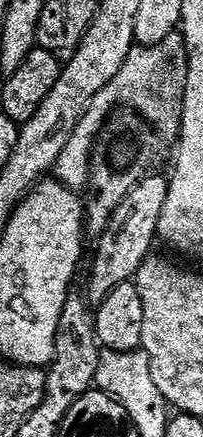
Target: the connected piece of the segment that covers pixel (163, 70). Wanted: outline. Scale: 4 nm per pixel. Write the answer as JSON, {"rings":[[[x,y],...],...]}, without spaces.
{"rings":[[[182,33],[170,34],[165,41],[156,46],[136,44],[125,56],[125,64],[121,64],[121,72],[93,96],[93,100],[83,113],[83,119],[77,124],[73,136],[69,136],[69,144],[65,144],[65,152],[57,160],[55,170],[58,181],[71,190],[79,192],[84,189],[91,175],[91,153],[95,147],[95,137],[101,132],[107,118],[116,108],[135,111],[160,135],[174,139],[179,127],[183,124],[183,89],[187,86],[187,45],[183,43]]]}

